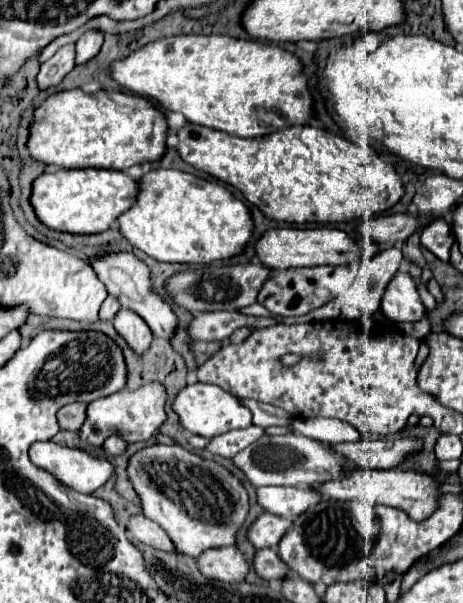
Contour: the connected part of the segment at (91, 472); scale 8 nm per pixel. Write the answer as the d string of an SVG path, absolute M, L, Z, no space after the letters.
M36 441L30 447L30 459L78 493L94 493L112 477L110 461L90 457L80 449L70 449L54 441Z

